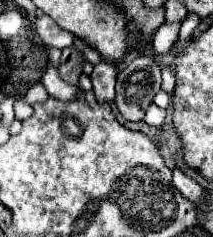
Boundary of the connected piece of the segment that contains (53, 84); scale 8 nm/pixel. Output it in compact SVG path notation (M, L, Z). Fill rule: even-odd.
M49 64L45 74L43 74L43 80L41 84L45 86L45 90L49 92L49 96L61 100L61 102L71 102L71 100L77 100L79 98L79 88L75 86L69 86L67 82L63 82L59 78L59 72Z

